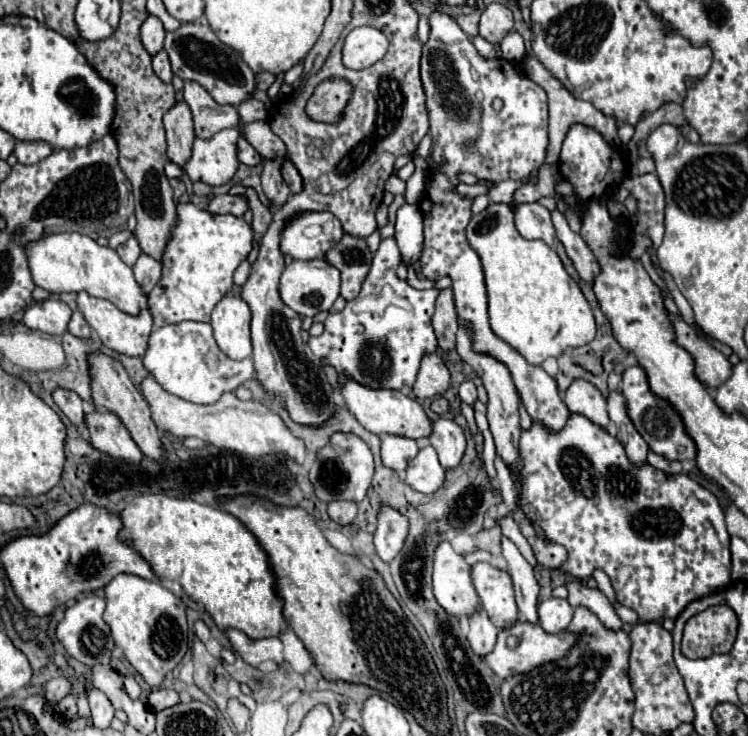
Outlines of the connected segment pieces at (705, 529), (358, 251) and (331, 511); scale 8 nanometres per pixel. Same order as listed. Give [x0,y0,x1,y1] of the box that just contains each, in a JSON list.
[[510,413,732,623],[326,235,372,301],[328,501,356,525]]

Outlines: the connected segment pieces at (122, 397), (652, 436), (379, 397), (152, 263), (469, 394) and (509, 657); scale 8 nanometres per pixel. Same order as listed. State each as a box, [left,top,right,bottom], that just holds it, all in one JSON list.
[[90,353,164,457],[622,365,696,461],[340,375,432,439],[132,255,162,293],[458,381,476,407],[484,623,576,679]]

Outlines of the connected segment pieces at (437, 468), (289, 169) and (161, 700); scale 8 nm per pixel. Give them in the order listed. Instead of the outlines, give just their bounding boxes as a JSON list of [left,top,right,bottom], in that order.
[[406,445,444,493],[280,159,302,193],[148,689,180,711]]

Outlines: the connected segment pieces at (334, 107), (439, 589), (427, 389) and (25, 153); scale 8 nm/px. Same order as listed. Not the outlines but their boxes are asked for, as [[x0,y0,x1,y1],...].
[[324,79,352,123],[434,541,478,617],[414,353,450,397],[14,141,52,165]]

